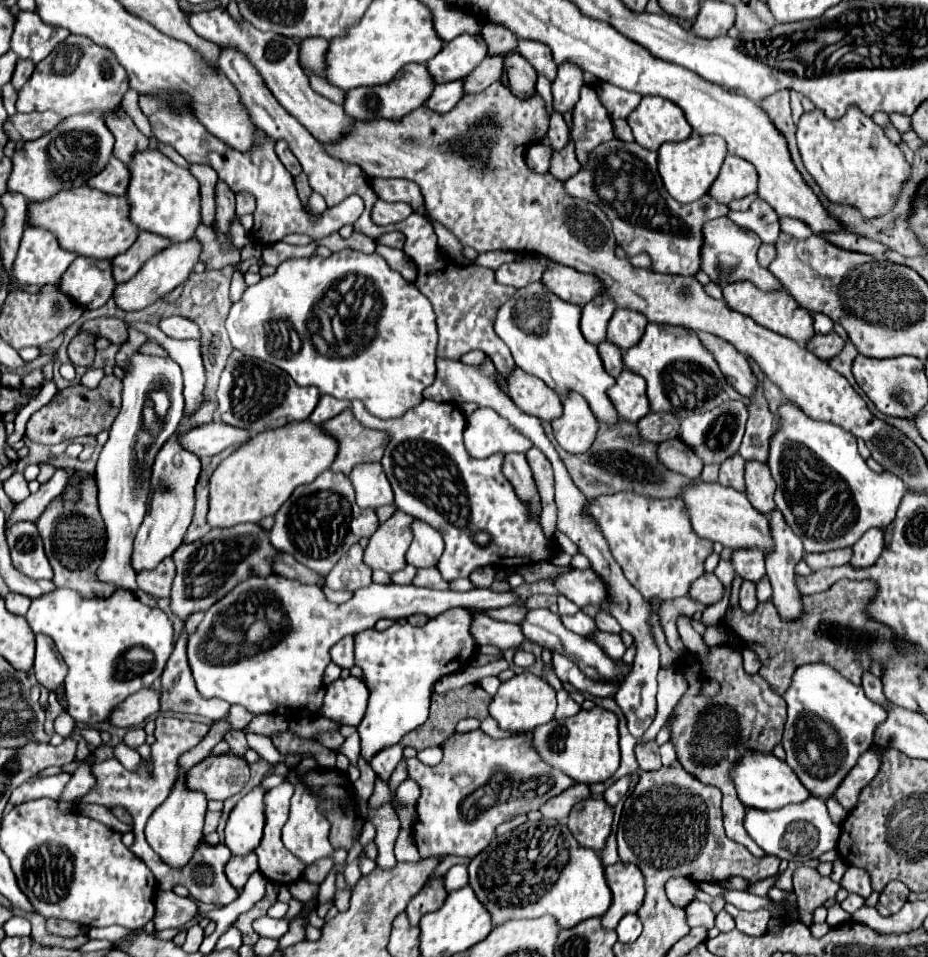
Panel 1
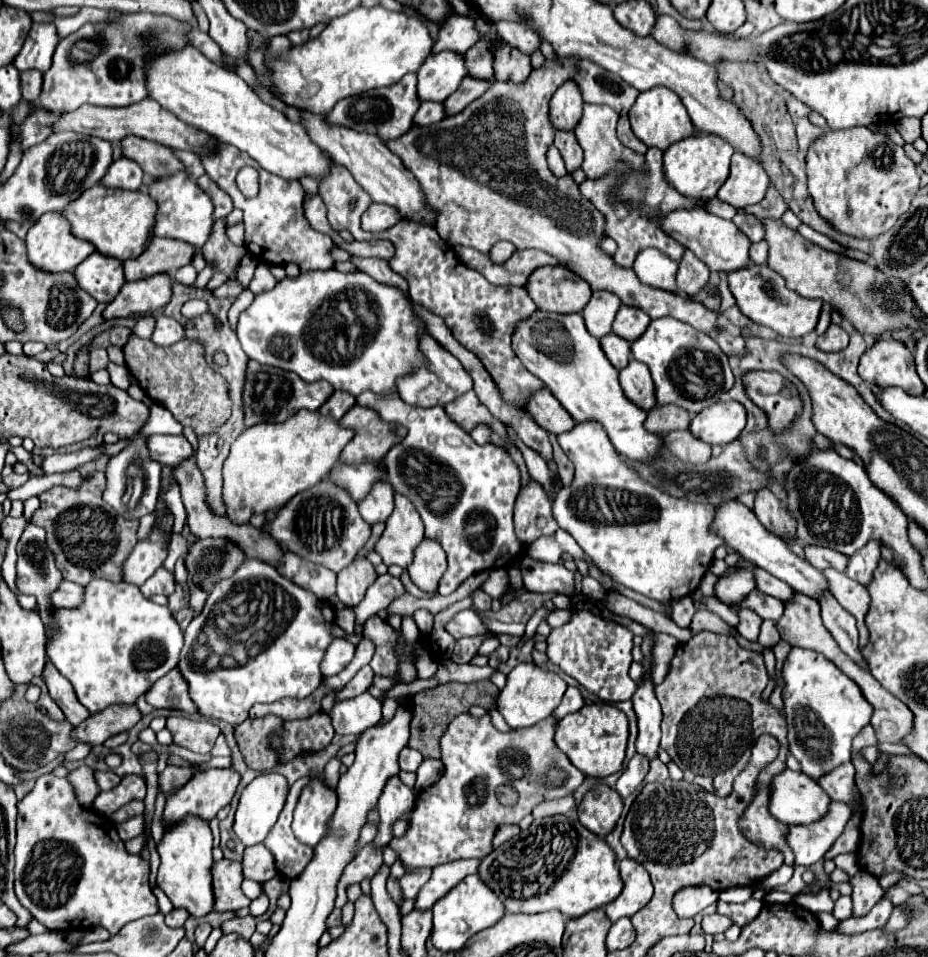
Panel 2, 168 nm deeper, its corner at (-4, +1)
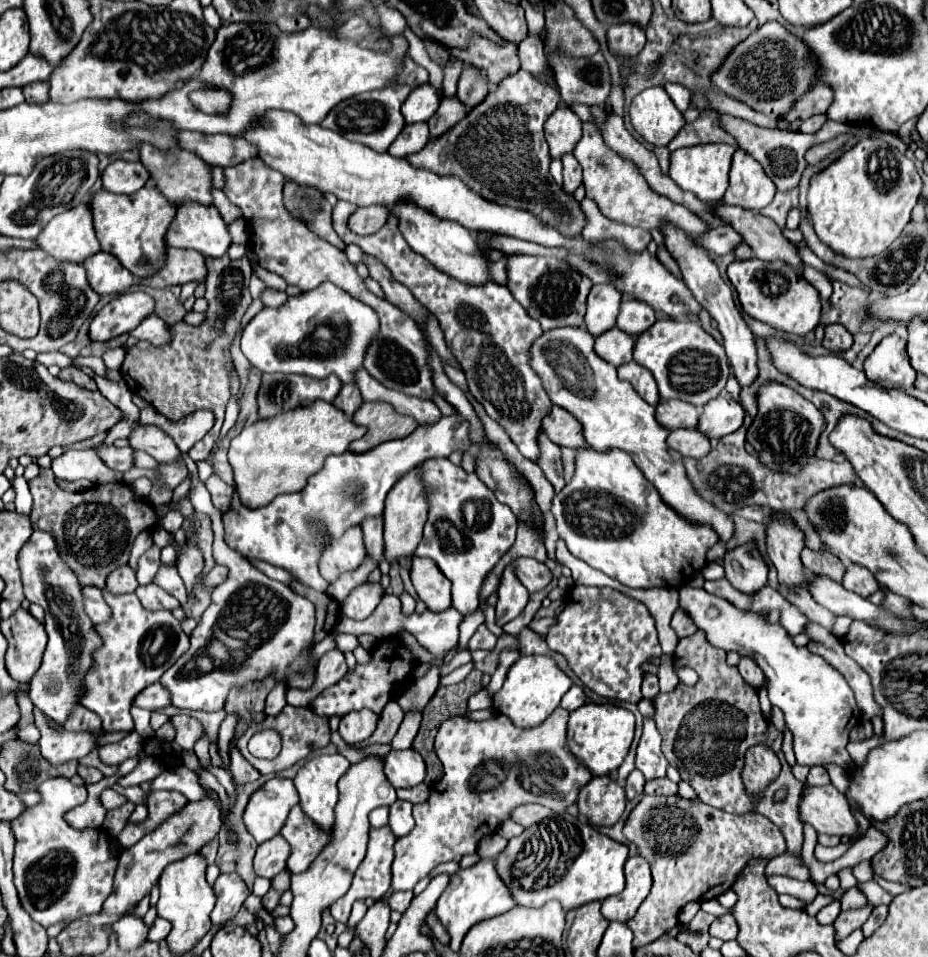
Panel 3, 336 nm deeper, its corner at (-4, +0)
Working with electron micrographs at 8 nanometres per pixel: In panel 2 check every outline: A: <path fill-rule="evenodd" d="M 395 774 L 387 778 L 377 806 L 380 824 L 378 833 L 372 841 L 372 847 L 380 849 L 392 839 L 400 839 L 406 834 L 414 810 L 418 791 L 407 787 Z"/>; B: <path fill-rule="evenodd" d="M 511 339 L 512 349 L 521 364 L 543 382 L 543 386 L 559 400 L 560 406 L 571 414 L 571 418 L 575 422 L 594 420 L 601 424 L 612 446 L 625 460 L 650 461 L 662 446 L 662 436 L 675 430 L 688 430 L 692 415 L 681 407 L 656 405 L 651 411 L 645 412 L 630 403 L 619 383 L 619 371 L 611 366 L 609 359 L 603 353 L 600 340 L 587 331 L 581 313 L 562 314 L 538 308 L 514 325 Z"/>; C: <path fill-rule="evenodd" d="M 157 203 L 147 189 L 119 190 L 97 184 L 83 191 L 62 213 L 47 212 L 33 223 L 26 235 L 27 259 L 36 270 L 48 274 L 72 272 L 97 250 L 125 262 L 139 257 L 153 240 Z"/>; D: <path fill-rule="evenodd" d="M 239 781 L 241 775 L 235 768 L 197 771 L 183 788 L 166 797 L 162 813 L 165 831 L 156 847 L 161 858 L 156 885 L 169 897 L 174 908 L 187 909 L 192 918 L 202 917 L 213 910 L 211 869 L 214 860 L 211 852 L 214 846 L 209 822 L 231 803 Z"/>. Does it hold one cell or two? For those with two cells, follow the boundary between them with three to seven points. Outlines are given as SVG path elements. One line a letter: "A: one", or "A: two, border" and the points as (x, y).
A: two, border (413, 808), (409, 808), (391, 826), (392, 838)
B: two, border (648, 412), (643, 421), (643, 426), (647, 430), (661, 436)
C: two, border (61, 213), (68, 223), (70, 231), (78, 238), (90, 242), (95, 249)
D: two, border (208, 822), (197, 814), (188, 813), (173, 824), (165, 826)

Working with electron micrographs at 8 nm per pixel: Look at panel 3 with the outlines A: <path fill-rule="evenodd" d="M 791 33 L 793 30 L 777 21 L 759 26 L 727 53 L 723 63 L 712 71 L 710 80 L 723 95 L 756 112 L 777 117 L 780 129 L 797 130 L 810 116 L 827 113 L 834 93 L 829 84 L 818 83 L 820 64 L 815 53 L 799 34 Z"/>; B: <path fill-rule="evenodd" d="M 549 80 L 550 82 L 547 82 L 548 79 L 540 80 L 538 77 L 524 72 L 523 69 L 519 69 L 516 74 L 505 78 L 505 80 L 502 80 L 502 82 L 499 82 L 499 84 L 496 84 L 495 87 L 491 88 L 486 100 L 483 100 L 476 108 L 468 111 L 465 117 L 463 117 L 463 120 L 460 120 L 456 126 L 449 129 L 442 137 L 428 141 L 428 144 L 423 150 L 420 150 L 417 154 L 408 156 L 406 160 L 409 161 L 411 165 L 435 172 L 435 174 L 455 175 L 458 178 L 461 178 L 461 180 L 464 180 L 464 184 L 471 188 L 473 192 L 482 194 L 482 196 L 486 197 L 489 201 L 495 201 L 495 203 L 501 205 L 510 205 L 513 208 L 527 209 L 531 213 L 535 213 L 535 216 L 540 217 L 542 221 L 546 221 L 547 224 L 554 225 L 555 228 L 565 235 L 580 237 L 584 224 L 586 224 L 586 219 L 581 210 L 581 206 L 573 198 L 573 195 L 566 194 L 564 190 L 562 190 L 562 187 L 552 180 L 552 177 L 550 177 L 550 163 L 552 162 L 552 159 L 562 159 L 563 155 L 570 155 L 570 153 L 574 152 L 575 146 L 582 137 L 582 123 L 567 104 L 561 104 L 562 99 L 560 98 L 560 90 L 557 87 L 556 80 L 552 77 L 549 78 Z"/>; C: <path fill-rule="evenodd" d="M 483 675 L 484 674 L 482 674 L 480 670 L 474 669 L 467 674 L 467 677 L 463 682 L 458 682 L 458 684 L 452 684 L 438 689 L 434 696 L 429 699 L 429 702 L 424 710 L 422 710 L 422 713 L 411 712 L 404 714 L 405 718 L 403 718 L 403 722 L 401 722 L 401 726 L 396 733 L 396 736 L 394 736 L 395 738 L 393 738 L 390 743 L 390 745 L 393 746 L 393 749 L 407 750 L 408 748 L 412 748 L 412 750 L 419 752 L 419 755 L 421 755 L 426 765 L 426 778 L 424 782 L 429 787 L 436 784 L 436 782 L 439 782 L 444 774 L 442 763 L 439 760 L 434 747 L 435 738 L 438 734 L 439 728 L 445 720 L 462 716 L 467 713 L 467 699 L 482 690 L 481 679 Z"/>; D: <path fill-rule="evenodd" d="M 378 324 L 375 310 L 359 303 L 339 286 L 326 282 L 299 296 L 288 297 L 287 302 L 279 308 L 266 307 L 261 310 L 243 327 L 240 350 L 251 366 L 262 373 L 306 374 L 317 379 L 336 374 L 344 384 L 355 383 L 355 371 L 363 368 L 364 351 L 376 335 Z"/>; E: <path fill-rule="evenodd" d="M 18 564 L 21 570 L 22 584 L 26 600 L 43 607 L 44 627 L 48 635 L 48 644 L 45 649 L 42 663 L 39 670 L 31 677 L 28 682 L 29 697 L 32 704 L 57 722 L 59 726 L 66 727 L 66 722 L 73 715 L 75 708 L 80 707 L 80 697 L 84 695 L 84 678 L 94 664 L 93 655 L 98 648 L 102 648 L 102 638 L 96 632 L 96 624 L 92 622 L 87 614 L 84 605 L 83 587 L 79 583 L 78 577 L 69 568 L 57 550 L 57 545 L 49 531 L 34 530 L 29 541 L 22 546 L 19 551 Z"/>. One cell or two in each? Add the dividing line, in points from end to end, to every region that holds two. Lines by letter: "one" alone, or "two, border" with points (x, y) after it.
A: two, border (817, 83), (787, 113), (778, 119)
B: two, border (561, 104), (548, 116), (543, 125), (547, 153), (552, 158)
C: two, border (422, 713), (418, 730), (411, 744), (412, 747)
D: one
E: one

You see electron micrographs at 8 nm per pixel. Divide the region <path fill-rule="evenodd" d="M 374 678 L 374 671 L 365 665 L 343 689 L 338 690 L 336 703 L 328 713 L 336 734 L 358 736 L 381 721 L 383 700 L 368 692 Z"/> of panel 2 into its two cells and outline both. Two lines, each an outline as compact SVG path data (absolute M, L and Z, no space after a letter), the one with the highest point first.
M365 665L365 667L362 667L362 669L357 671L357 674L349 680L349 683L347 683L343 689L338 690L336 700L353 698L356 695L361 695L361 693L368 692L368 689L373 686L374 678L374 671L371 670L369 665Z
M370 692L353 698L336 700L329 711L335 733L343 736L358 736L381 721L383 700L376 699Z

